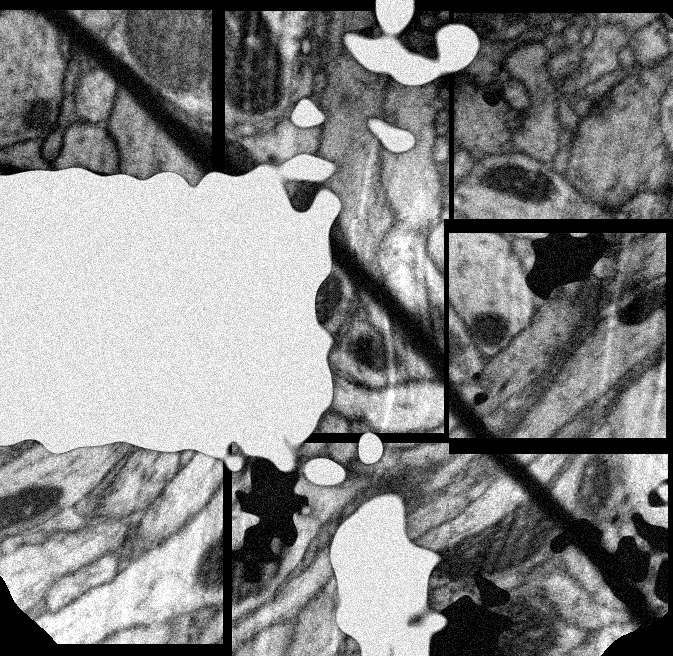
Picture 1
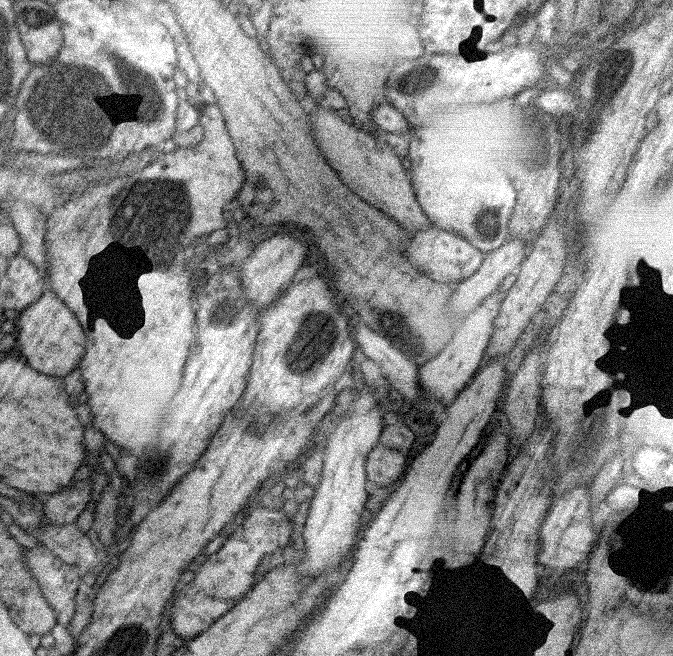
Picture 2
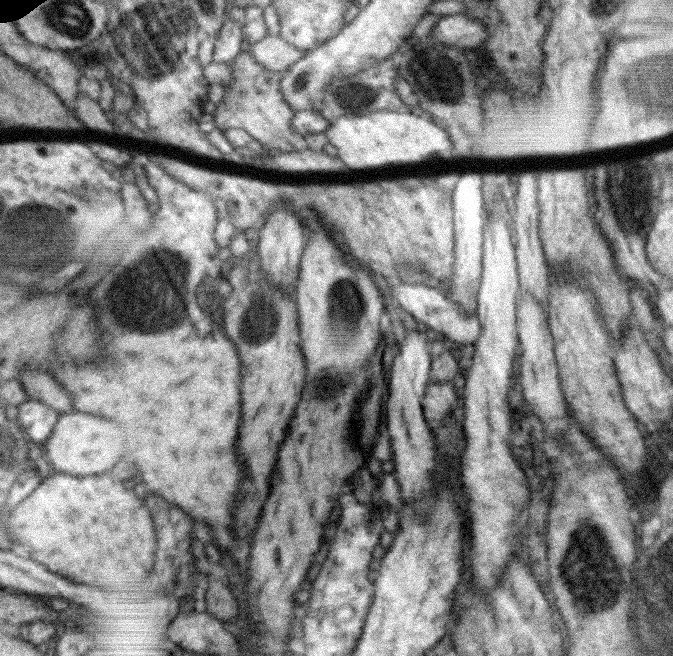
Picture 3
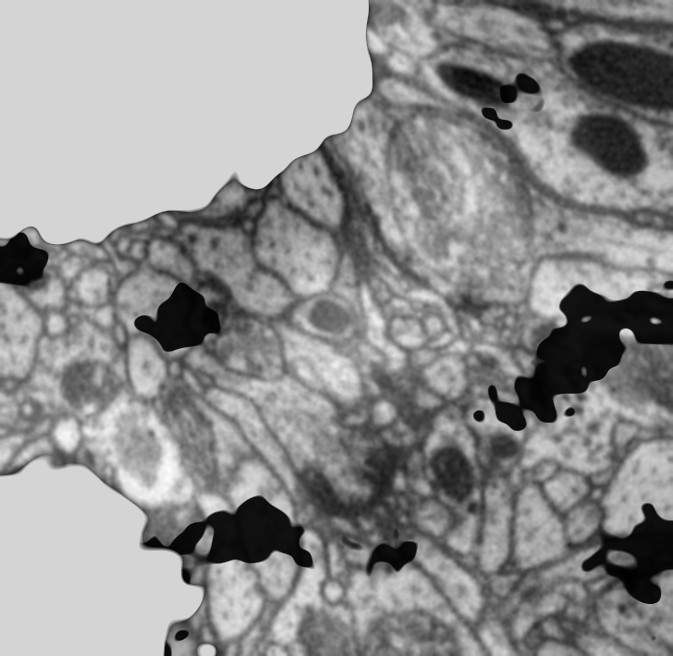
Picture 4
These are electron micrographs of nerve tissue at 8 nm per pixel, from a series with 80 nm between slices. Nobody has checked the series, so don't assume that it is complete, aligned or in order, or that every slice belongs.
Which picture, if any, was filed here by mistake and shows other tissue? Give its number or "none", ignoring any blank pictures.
4

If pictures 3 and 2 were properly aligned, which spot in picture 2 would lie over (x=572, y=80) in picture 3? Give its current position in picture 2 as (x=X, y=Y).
(x=641, y=189)

